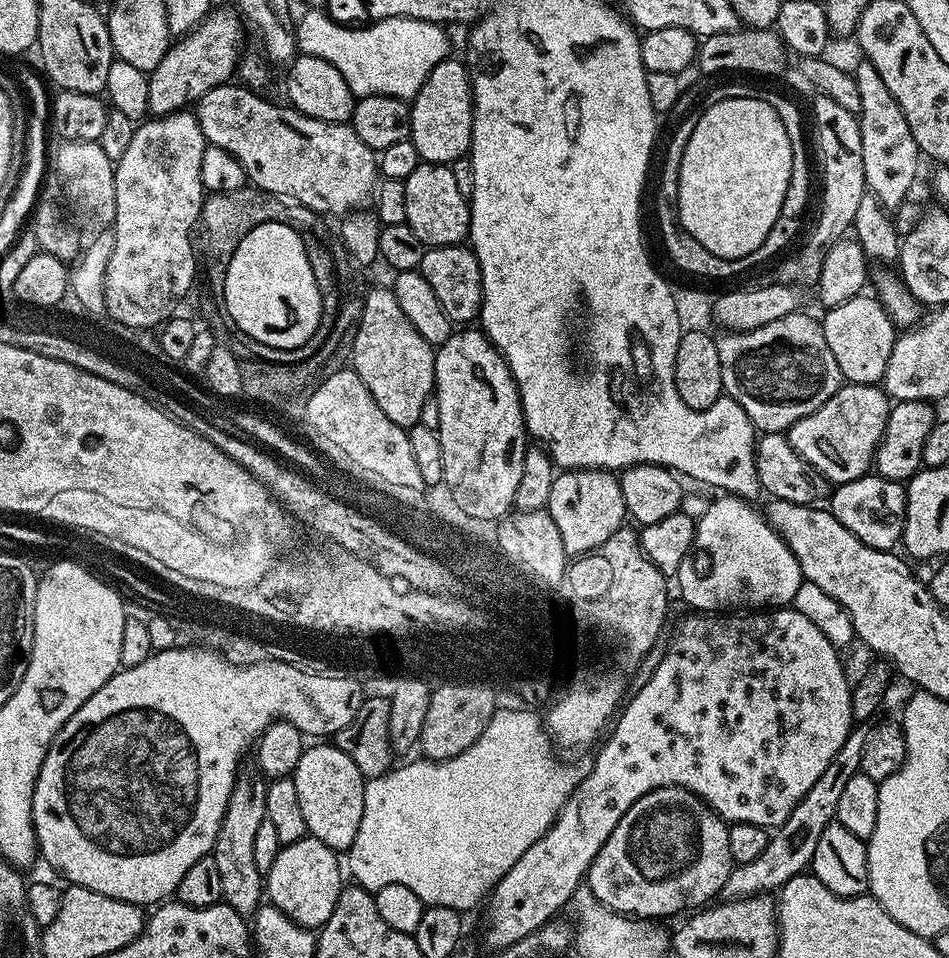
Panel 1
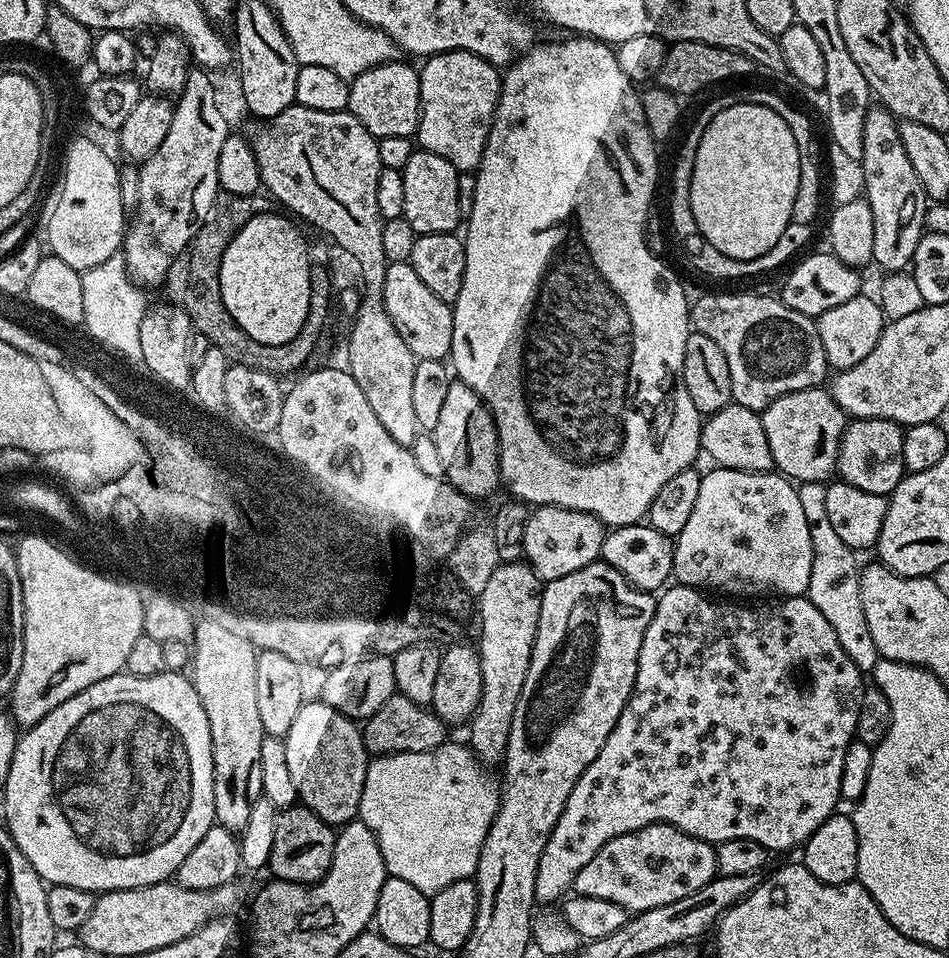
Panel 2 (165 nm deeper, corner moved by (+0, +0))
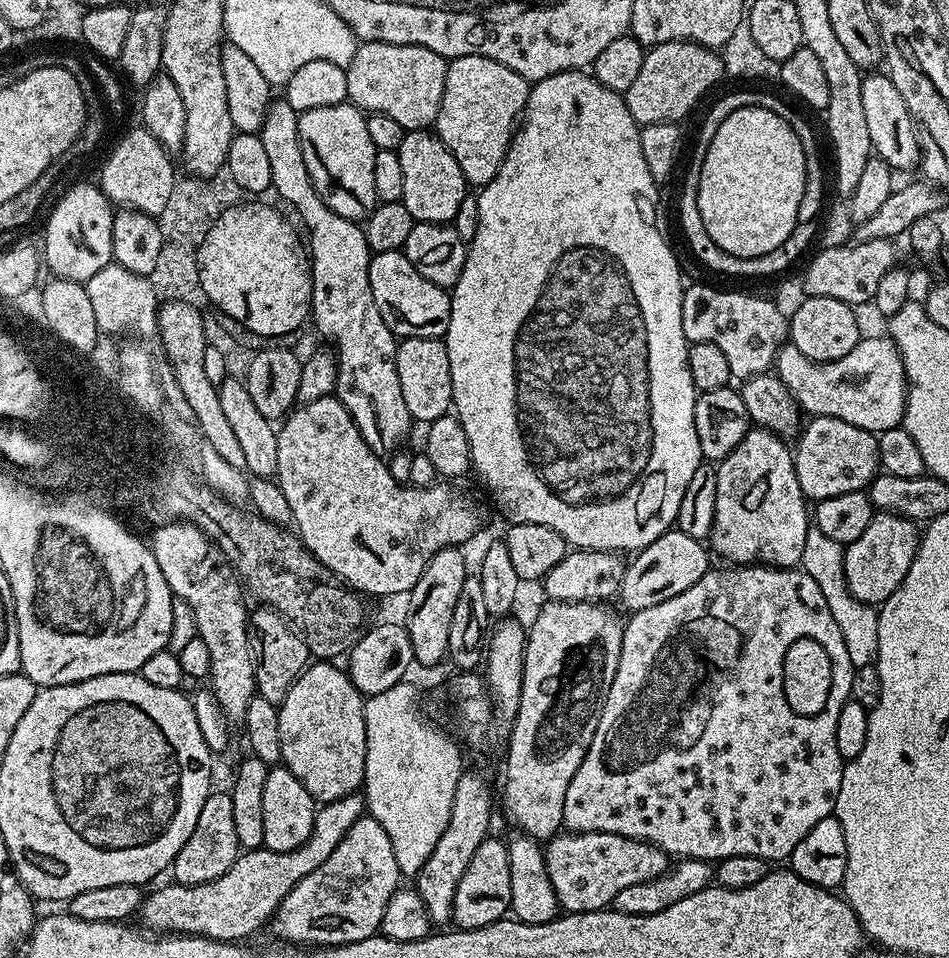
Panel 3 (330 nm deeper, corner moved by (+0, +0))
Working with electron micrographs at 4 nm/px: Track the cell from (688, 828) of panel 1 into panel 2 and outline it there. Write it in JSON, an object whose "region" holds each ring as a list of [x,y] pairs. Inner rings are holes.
{"region":[[[651,824],[607,840],[598,854],[578,870],[574,892],[578,896],[618,902],[629,914],[635,914],[686,898],[702,890],[717,875],[713,845],[669,824]]]}

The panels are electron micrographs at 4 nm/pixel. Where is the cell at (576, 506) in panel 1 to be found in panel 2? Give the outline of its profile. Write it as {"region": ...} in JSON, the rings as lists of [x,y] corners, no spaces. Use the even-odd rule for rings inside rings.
{"region":[[[542,504],[528,513],[523,559],[541,582],[566,578],[566,574],[574,574],[574,570],[582,570],[582,566],[590,566],[600,559],[605,535],[606,526],[594,514]]]}

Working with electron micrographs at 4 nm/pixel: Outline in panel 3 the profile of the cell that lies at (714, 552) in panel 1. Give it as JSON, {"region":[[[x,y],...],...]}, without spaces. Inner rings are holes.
{"region":[[[753,427],[716,468],[710,548],[733,565],[757,563],[794,568],[801,563],[810,527],[810,508],[798,486],[793,449],[784,444],[787,443],[775,432]]]}

